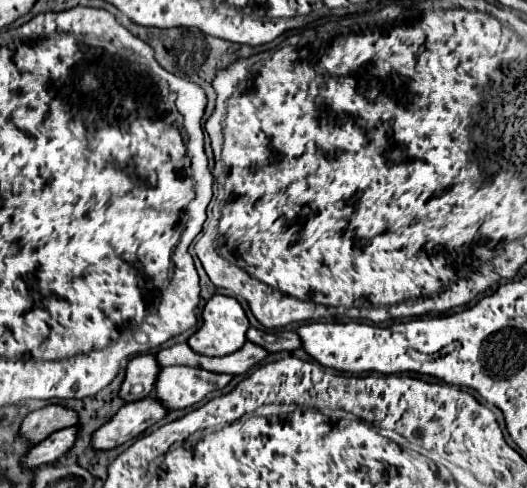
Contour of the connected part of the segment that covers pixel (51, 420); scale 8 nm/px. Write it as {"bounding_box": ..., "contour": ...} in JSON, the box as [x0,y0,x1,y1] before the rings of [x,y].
{"bounding_box":[19,405,77,445],"contour":[[[49,405],[49,407],[43,407],[39,411],[25,415],[19,427],[19,435],[31,445],[35,445],[47,439],[51,433],[65,429],[65,427],[73,427],[75,423],[77,423],[77,417],[73,415],[73,411],[61,405]]]}

